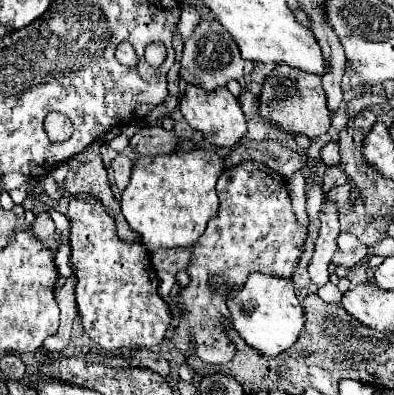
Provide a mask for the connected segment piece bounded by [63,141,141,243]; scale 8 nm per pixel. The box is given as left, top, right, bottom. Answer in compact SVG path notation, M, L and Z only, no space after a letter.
M93 141L89 147L85 147L85 151L81 151L81 163L73 163L73 165L69 163L69 175L63 181L63 191L71 197L75 197L79 193L93 195L95 199L99 199L105 205L109 215L115 219L117 235L123 241L141 243L141 239L137 239L137 235L133 235L133 229L129 227L129 223L125 223L119 201L111 193L99 147L101 147L99 141Z

